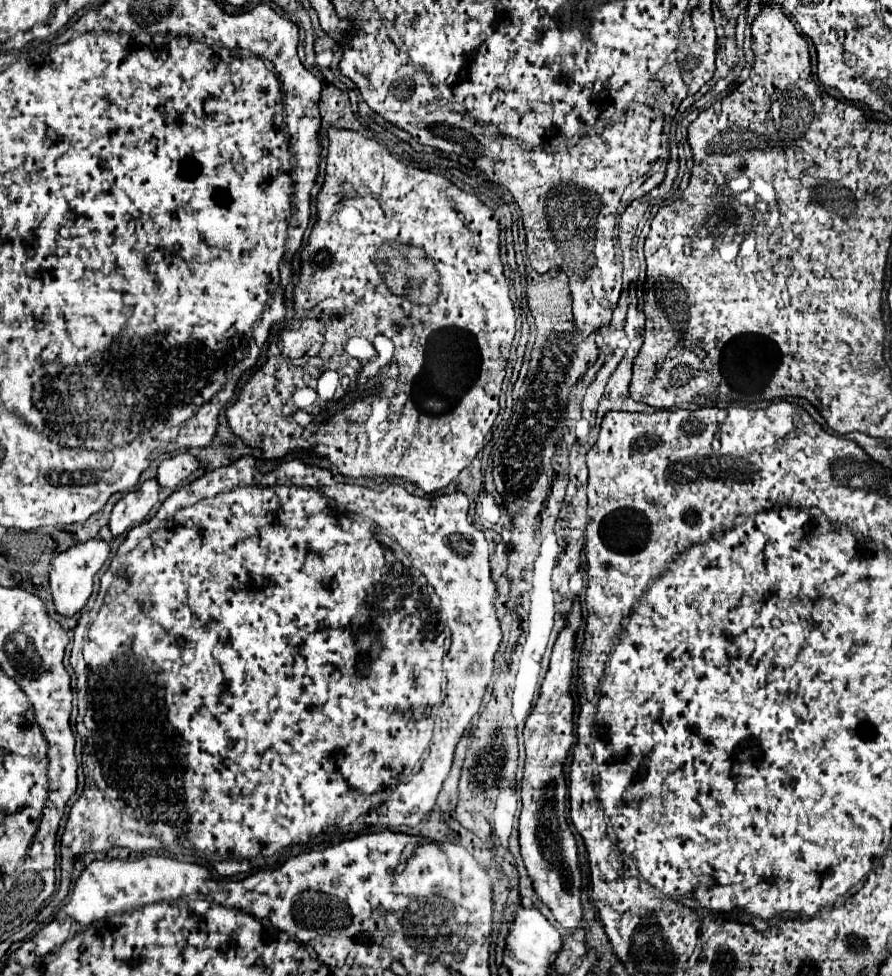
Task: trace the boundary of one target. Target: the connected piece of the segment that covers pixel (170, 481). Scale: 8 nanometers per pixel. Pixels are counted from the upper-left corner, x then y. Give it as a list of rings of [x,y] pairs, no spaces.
[[[179,453],[171,459],[165,459],[159,465],[157,471],[157,481],[161,487],[175,489],[179,487],[187,477],[191,477],[193,471],[199,469],[199,461],[191,453]]]

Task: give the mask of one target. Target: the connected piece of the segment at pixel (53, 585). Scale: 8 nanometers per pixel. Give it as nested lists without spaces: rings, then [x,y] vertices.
[[[91,539],[89,543],[77,543],[71,549],[63,551],[51,559],[49,589],[51,589],[51,597],[55,603],[55,611],[59,615],[73,617],[87,605],[91,591],[93,591],[93,577],[103,567],[107,557],[109,557],[109,543],[101,541],[101,539]]]

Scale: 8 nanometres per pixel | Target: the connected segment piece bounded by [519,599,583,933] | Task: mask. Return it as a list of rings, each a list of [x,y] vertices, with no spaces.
[[[575,599],[571,615],[567,617],[567,627],[559,633],[551,655],[551,667],[543,679],[539,699],[525,723],[525,773],[521,781],[521,815],[519,815],[519,843],[521,857],[527,867],[529,879],[537,897],[551,909],[555,921],[569,933],[579,929],[583,919],[581,905],[581,871],[577,863],[575,837],[569,831],[565,819],[565,775],[563,763],[569,749],[575,743],[573,735],[573,699],[569,693],[569,681],[573,675],[573,647],[575,631],[581,625],[581,605]]]

